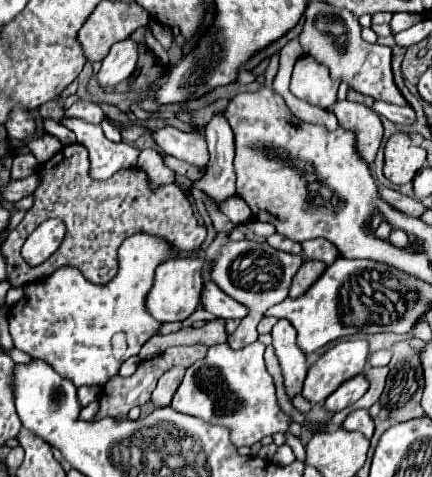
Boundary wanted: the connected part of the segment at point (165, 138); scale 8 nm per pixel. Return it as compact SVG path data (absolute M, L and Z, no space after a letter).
M170 126L170 128L152 132L152 138L164 154L170 154L188 164L206 168L208 148L206 148L206 140L202 134L186 134L186 132L180 132Z

